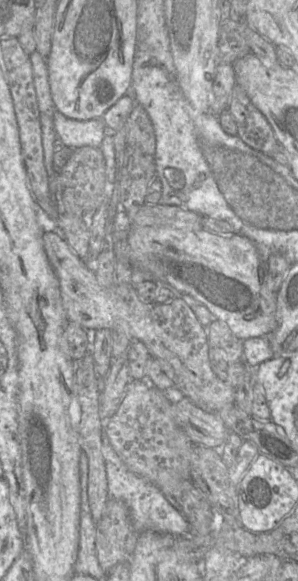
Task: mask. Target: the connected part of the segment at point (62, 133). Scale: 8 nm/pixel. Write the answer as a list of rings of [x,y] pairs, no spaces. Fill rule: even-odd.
[[[57,111],[53,121],[58,142],[70,148],[100,147],[108,130],[112,130],[106,128],[102,118],[74,120]]]

